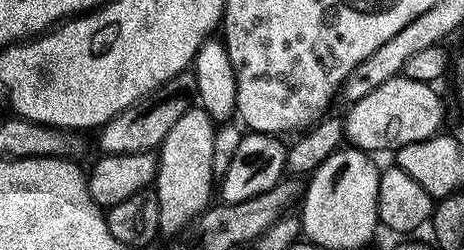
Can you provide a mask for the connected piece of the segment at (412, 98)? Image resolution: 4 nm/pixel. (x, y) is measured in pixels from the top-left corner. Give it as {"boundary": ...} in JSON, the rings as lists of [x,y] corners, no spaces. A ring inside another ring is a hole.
{"boundary":[[[398,76],[379,84],[375,92],[367,92],[343,114],[345,142],[362,152],[389,150],[396,152],[400,146],[427,140],[442,129],[445,122],[445,106],[427,82]]]}

